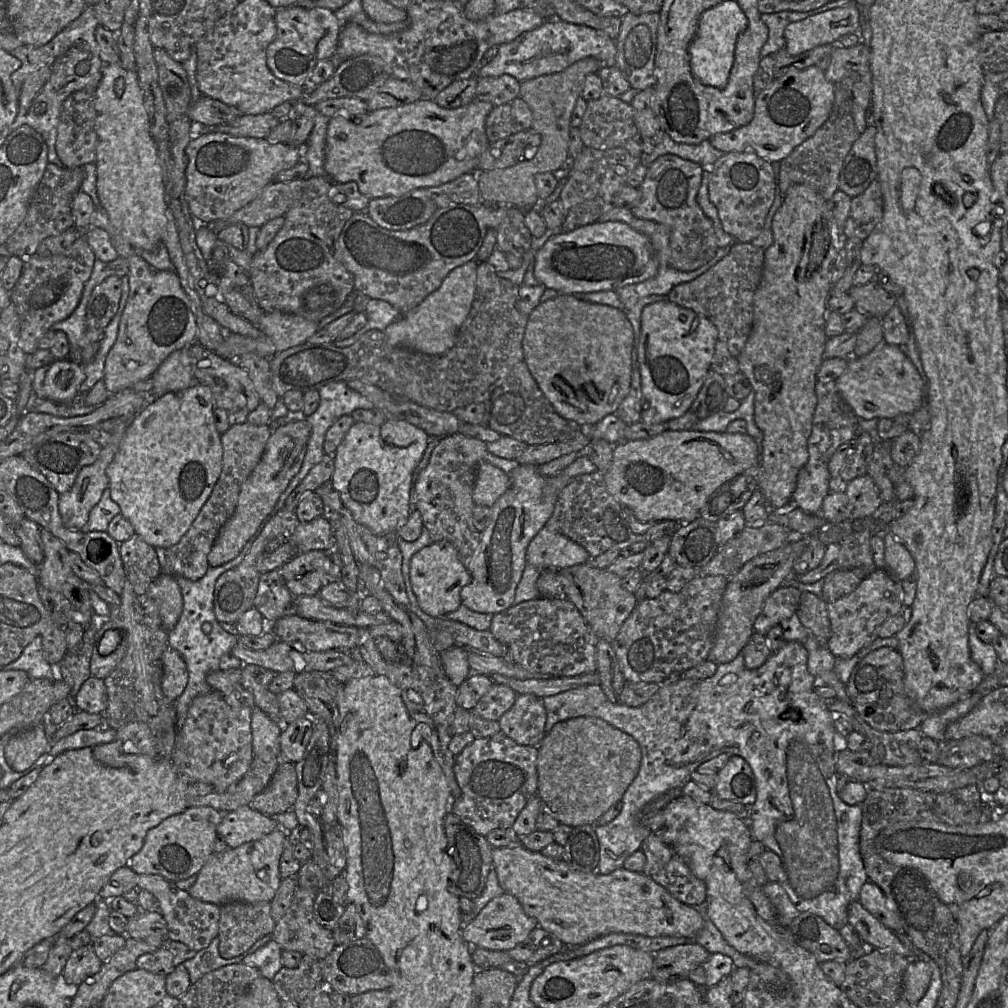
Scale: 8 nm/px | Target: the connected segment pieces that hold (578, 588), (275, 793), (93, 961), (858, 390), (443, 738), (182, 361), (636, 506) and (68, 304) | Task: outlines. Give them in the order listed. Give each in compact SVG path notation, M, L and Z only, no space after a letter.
M590 561L560 570L559 573L565 598L575 605L598 638L613 642L639 602L635 595L622 588L619 576L592 566Z
M281 760L268 786L253 798L250 806L266 816L271 816L293 809L297 796L294 764Z
M91 944L73 950L62 972L69 985L79 986L101 969L102 962Z
M882 343L865 356L851 356L848 359L845 372L835 383L860 420L911 415L921 407L924 381L902 347Z
M368 639L358 649L363 661L372 668L375 675L386 676L400 690L410 716L417 723L411 735L411 747L418 748L422 741L426 741L431 746L433 755L448 780L453 798L458 799L461 796L461 789L453 770L455 756L449 750L452 737L449 733L449 725L457 707L456 694L458 688L446 676L442 666L428 667L407 660L397 662L384 660L373 639Z
M187 347L170 354L151 378L153 380L153 388L149 392L151 399L201 384L193 374Z
M666 430L649 439L622 441L613 445L612 464L603 478L608 492L624 508L632 510L637 520L690 523L699 517L707 499L719 486L752 467L758 467L759 462L755 440L747 433Z
M84 234L63 252L49 257L34 254L24 259L22 274L11 291L11 302L20 319L20 347L27 355L39 349L39 342L52 325L68 318L76 309L85 283L91 276L96 256Z

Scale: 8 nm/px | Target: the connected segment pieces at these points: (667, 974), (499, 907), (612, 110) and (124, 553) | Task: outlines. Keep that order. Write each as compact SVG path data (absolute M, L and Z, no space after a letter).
M695 941L668 947L654 954L650 978L659 982L673 982L688 974L710 957L710 953Z
M508 893L490 900L479 914L462 929L463 939L474 948L483 948L489 951L509 951L523 942L528 935L538 927L538 921L529 917L521 903Z
M606 94L587 101L578 128L583 145L600 150L623 147L638 132L631 104Z
M135 533L120 543L119 550L127 580L140 598L147 596L149 586L162 573L155 548Z

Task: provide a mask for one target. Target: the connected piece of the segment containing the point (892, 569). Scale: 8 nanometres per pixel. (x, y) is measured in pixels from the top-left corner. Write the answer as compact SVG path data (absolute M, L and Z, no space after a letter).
M889 531L883 535L885 542L885 568L898 582L915 571L915 561L908 549Z

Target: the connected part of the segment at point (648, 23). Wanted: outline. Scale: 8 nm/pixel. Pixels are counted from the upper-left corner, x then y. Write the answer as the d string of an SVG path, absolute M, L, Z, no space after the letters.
M631 12L621 18L620 33L616 41L616 66L628 80L630 87L642 91L655 87L655 56L657 50L657 30L660 21L658 12L640 15Z

